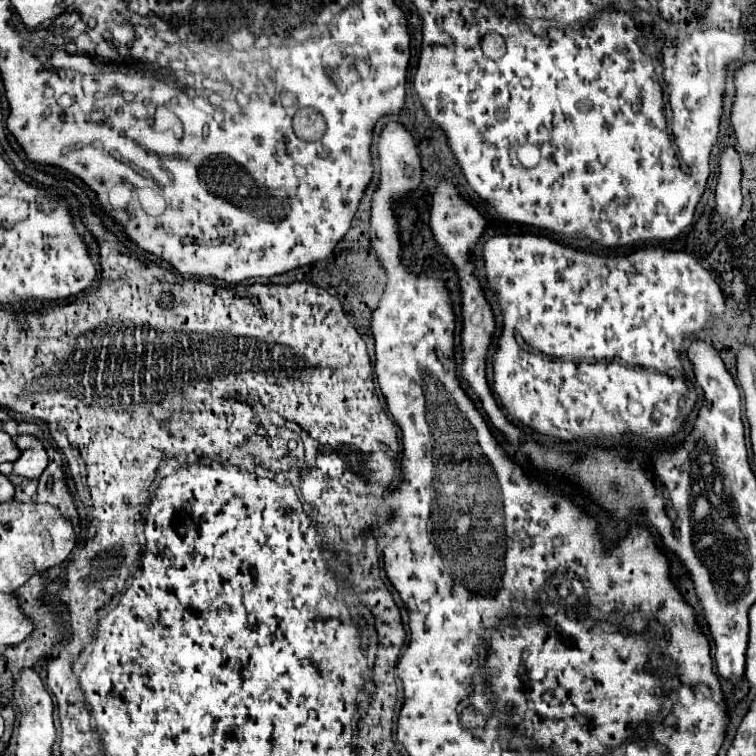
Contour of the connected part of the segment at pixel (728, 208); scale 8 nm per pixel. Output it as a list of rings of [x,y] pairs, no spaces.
[[[727,147],[721,155],[721,175],[717,181],[717,213],[731,219],[741,211],[741,159],[733,147]]]

